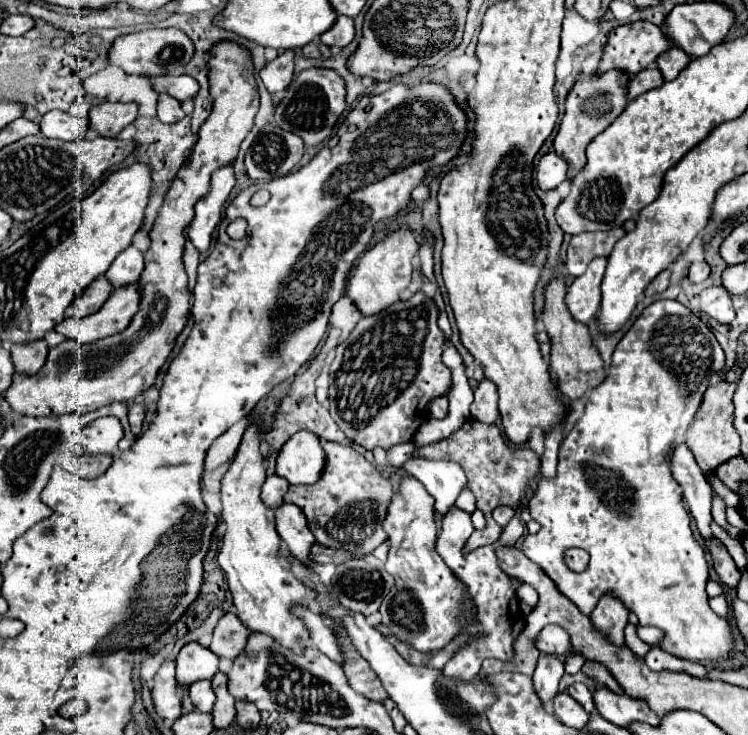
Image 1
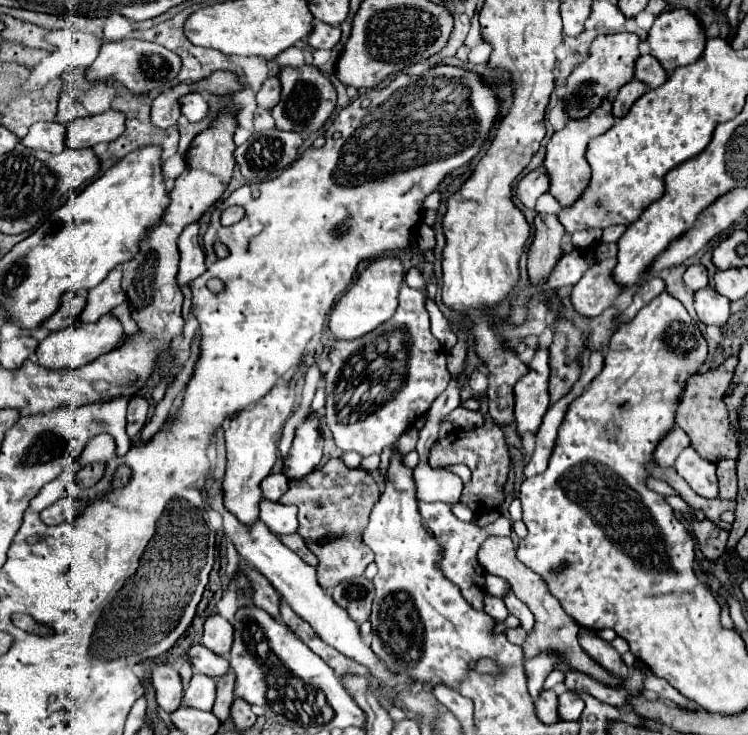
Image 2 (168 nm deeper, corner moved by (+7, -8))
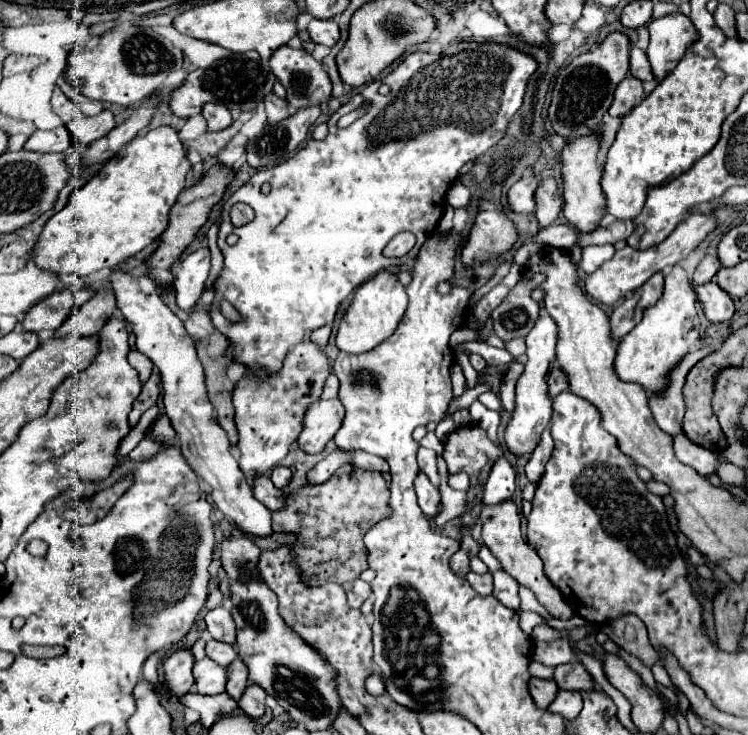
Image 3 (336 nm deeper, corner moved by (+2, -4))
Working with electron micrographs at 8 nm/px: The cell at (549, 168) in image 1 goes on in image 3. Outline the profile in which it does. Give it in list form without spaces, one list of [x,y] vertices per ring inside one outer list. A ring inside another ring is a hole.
[[[535,171],[523,175],[507,193],[511,209],[519,211],[519,213],[535,211],[535,189],[537,187],[539,187],[539,179],[537,179]]]

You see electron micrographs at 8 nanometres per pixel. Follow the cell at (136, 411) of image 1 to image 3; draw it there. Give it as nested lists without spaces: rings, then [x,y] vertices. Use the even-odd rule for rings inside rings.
[[[153,369],[149,381],[143,385],[139,397],[137,397],[135,403],[133,403],[133,411],[129,413],[129,425],[131,425],[131,427],[135,427],[137,421],[139,421],[139,417],[141,417],[149,407],[153,407],[153,405],[157,403],[157,397],[159,397],[159,371]]]

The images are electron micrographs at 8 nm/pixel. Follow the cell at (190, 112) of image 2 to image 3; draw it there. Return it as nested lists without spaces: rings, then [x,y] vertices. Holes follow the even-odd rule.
[[[203,105],[201,115],[207,119],[209,131],[221,131],[231,125],[231,113],[225,105]]]

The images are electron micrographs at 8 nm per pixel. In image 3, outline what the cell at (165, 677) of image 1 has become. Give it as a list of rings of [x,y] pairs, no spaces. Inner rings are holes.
[[[175,651],[173,655],[169,655],[163,663],[165,669],[165,681],[167,687],[173,695],[181,697],[183,693],[189,693],[193,687],[193,655],[191,651]]]

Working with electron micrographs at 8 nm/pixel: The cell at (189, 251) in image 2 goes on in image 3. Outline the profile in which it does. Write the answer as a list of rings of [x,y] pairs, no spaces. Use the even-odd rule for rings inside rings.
[[[207,247],[189,253],[181,261],[181,271],[177,271],[177,279],[175,279],[177,305],[181,309],[191,309],[199,301],[205,281],[209,277],[209,269],[211,269],[209,261],[211,261],[211,253]]]

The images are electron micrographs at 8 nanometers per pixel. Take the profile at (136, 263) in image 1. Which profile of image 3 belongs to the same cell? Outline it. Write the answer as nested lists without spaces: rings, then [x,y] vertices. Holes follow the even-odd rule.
[[[95,291],[95,297],[73,309],[71,317],[55,331],[55,337],[95,335],[99,333],[99,329],[103,329],[103,323],[107,323],[107,317],[111,317],[111,313],[119,313],[115,305],[115,293]]]

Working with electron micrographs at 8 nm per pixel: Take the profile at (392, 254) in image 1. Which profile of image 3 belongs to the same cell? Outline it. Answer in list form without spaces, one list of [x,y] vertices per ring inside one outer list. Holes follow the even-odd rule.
[[[387,269],[379,271],[375,277],[367,279],[355,291],[351,305],[339,323],[337,347],[347,353],[371,351],[375,345],[379,345],[383,339],[387,339],[395,331],[405,309],[407,309],[407,293],[405,293],[405,287],[399,283],[397,275]]]

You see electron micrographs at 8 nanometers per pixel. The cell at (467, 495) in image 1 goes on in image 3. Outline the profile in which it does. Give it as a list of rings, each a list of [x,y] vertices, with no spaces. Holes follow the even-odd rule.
[[[428,432],[419,442],[420,446],[433,449],[437,455],[441,455],[444,451],[444,445],[439,441],[434,432]]]

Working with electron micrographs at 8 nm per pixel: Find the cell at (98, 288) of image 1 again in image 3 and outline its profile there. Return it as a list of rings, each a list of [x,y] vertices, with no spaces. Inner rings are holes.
[[[63,289],[43,301],[39,301],[31,311],[27,311],[23,329],[25,331],[41,331],[41,329],[59,329],[63,321],[71,315],[71,309],[75,309],[75,297],[73,291]]]

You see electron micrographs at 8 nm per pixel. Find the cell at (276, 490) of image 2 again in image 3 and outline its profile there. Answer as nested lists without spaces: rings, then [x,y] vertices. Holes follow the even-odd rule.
[[[279,465],[279,467],[275,467],[275,469],[271,471],[271,477],[269,477],[269,479],[273,481],[273,485],[275,485],[277,489],[283,489],[283,487],[287,487],[287,483],[291,481],[291,469]]]

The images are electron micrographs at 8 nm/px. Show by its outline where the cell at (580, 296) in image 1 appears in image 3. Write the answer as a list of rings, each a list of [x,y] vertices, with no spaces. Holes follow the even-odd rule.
[[[711,211],[711,213],[693,213],[693,215],[687,217],[687,221],[683,221],[671,233],[671,237],[667,237],[667,241],[655,245],[655,249],[635,251],[631,247],[625,247],[621,251],[615,251],[615,255],[609,261],[605,261],[595,273],[587,275],[587,279],[585,279],[585,291],[587,291],[587,295],[593,301],[601,303],[601,305],[613,307],[629,291],[635,291],[637,287],[641,287],[653,273],[663,271],[665,267],[673,267],[673,265],[681,263],[717,225],[719,225],[719,217],[717,217],[715,211]]]

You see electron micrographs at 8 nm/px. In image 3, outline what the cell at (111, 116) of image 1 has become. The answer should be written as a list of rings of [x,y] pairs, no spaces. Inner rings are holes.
[[[101,111],[93,117],[77,117],[67,123],[71,137],[77,145],[89,145],[95,139],[105,137],[115,127],[115,115],[111,111]]]

